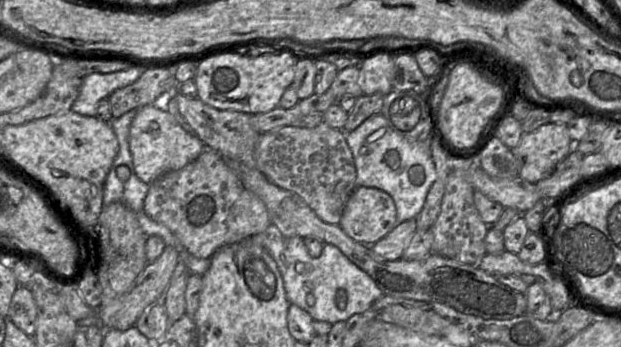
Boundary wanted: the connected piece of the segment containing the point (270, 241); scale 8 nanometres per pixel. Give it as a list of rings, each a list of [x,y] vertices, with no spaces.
[[[274,224],[251,238],[277,263],[289,302],[308,312],[313,320],[334,324],[347,321],[354,314],[369,314],[373,303],[384,295],[369,274],[332,244],[325,243],[322,254],[312,257],[302,237],[286,238]]]

